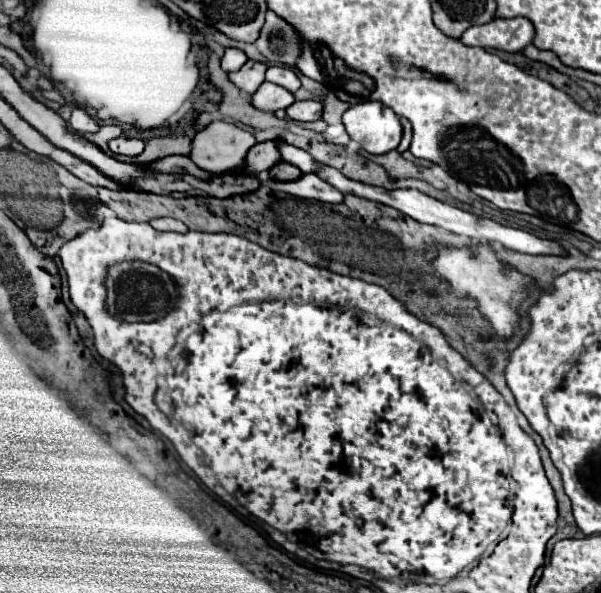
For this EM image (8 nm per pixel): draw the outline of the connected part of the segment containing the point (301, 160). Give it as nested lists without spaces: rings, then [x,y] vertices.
[[[275,141],[275,143],[277,143],[277,149],[281,151],[281,159],[283,161],[293,163],[303,173],[313,173],[315,171],[315,159],[307,151],[299,149],[299,147],[293,147],[289,143],[281,143],[281,141]]]

